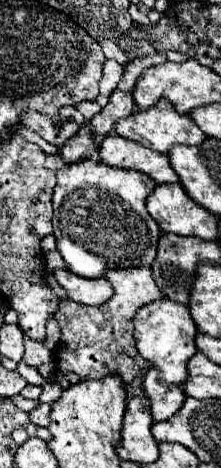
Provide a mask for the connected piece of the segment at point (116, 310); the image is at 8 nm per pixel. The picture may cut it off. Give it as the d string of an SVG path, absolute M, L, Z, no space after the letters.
M136 268L136 270L108 270L108 282L114 288L114 296L104 302L102 306L86 306L78 304L70 298L60 300L58 312L54 320L60 326L60 342L54 348L54 362L60 374L74 372L82 380L98 380L108 374L120 376L124 386L132 384L144 370L150 368L146 358L140 358L134 342L134 316L136 312L162 298L156 282L152 280L150 268Z

